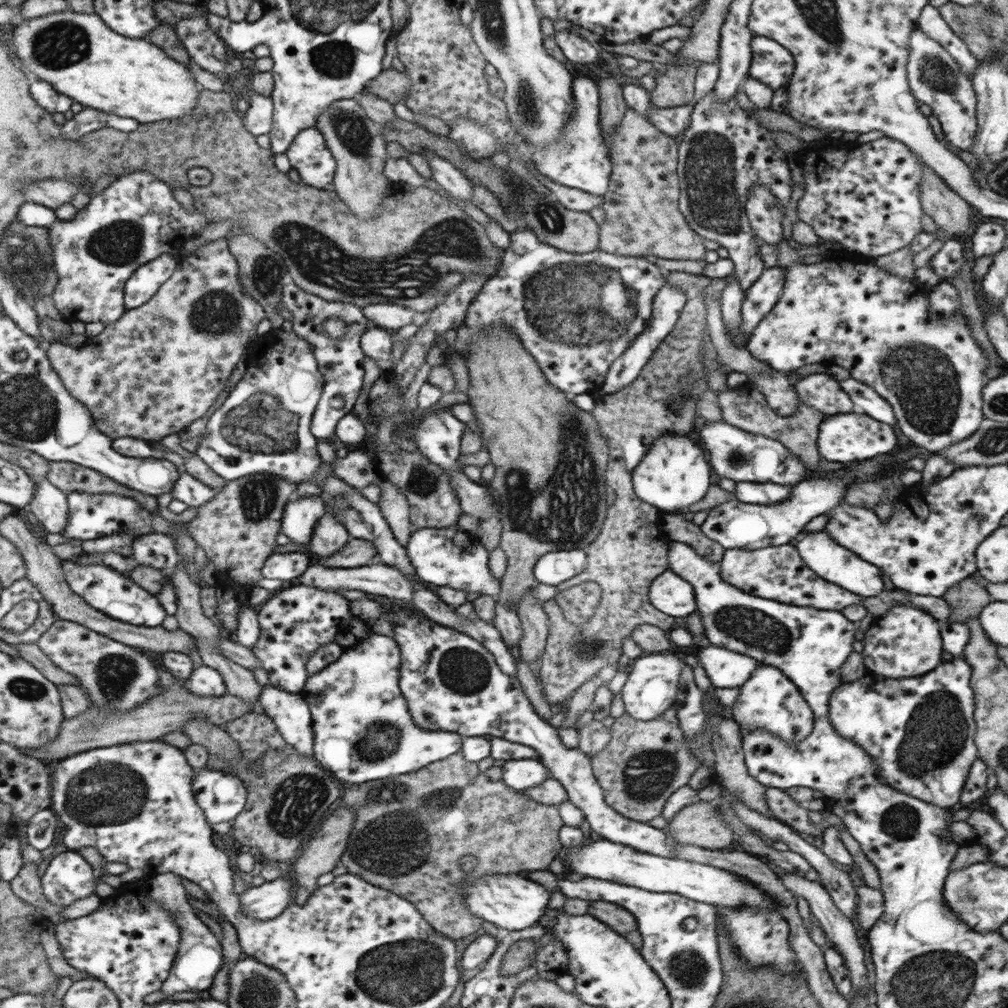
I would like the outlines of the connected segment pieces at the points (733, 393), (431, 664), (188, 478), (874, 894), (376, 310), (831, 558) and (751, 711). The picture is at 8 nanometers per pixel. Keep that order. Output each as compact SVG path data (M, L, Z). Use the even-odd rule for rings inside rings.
M747 386L743 388L727 388L718 392L718 404L722 412L723 421L746 432L759 434L780 442L796 458L800 459L800 462L806 466L806 470L814 473L820 472L818 464L820 464L821 456L817 446L817 439L820 423L826 417L824 413L820 413L814 407L810 407L810 405L800 401L798 411L794 411L790 416L782 416L769 409L766 397L757 399L753 395L753 391ZM761 400L763 403L761 403Z
M396 607L396 619L391 624L393 639L399 644L401 653L399 688L417 728L458 733L463 737L490 734L529 746L538 751L540 762L562 784L569 801L584 813L594 837L648 854L680 859L674 847L666 845L669 836L662 829L630 820L606 804L593 774L591 758L578 748L571 749L562 744L558 728L536 714L517 678L503 674L494 656L482 643L436 623L423 613L408 612L399 607Z
M181 471L180 477L174 483L174 487L172 487L171 495L172 498L182 500L188 506L195 506L200 509L214 499L216 492L214 488L210 488L210 486L206 486L200 480L196 480L186 471Z
M868 885L858 887L858 910L856 925L862 934L875 926L885 909L884 896L881 889L874 889Z
M394 304L362 306L361 310L367 320L372 320L376 327L382 327L389 331L396 331L402 326L412 324L415 314L410 308Z
M826 530L818 532L803 531L802 533L805 534L805 537L795 545L796 550L802 560L806 562L806 566L809 566L820 578L863 597L877 596L887 588L887 579L878 566L862 560L845 546L840 546L834 538L830 538L830 534Z
M761 665L752 672L750 679L740 687L737 704L728 708L734 722L741 729L766 729L776 740L802 741L813 729L813 711L799 689L782 670Z

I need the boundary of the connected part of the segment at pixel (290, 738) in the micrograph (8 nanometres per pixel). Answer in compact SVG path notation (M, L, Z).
M262 687L259 710L267 715L288 745L294 746L303 757L314 757L314 733L308 704L301 694L277 687Z

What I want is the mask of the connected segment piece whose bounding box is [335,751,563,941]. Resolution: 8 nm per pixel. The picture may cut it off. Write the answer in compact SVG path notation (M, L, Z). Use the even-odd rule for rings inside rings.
M458 751L408 774L360 784L356 790L343 785L342 795L335 805L354 808L354 826L349 841L351 846L341 856L348 873L409 900L431 928L454 941L470 936L482 927L482 920L470 912L462 896L462 881L488 873L520 874L524 871L548 870L550 862L563 848L559 839L563 822L558 806L536 802L513 789L507 789L501 781L490 781L476 763L464 759L461 751ZM468 854L474 855L478 861L474 870L466 873L459 867L459 859Z

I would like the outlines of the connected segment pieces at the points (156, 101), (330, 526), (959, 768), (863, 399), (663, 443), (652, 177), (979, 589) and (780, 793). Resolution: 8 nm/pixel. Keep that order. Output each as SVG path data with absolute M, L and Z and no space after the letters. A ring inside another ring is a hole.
M68 8L24 19L14 25L12 38L14 55L32 78L46 80L60 94L70 96L88 108L112 112L114 115L134 119L139 123L153 123L186 116L188 115L186 112L190 112L196 106L198 88L192 74L182 64L166 56L162 48L150 44L147 39L128 38L110 29L101 15L95 12L78 13Z
M324 513L314 527L310 539L310 551L322 558L336 554L351 539L346 527L332 517L332 513Z
M960 657L955 658L951 662L944 661L935 670L920 677L902 679L884 678L884 680L880 680L875 675L867 674L856 682L843 683L841 686L838 686L837 690L834 690L833 694L830 694L829 718L834 729L836 729L842 737L849 738L850 741L860 745L862 749L866 750L866 753L870 753L872 761L878 765L879 778L884 780L889 786L892 786L897 792L912 795L924 802L929 802L943 809L951 808L959 802L971 766L977 759L978 754L978 749L974 742L977 725L974 719L976 697L974 697L974 690L971 688L972 672L972 666Z
M852 377L840 381L840 386L852 398L853 412L856 412L856 414L868 414L874 420L880 420L880 422L886 422L886 424L892 424L892 426L896 424L892 406L876 393L874 388Z
M666 434L658 438L634 468L632 484L638 498L655 506L660 514L676 512L700 502L710 486L710 466L707 455L691 434L678 437Z
M627 106L620 126L610 138L611 178L608 192L603 196L606 221L599 226L599 248L604 252L625 257L656 255L668 260L705 260L704 240L690 228L679 210L678 141Z
M973 575L964 578L957 585L950 586L943 599L952 607L948 621L962 623L968 618L979 618L982 609L992 601L986 585Z
M767 787L766 803L776 819L786 823L798 833L807 833L815 838L822 837L827 829L824 826L814 826L810 822L806 805L792 799L785 790Z

